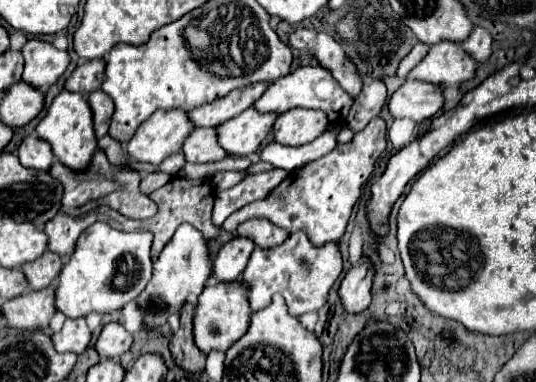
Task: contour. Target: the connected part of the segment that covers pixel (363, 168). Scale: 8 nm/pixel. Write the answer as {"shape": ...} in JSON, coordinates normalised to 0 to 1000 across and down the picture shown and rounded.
{"shape":[[[700,309],[688,330],[666,346],[651,377],[632,377],[610,408],[543,450],[498,518],[472,529],[450,545],[446,555],[431,560],[412,597],[427,613],[438,613],[442,592],[453,586],[453,576],[498,571],[506,586],[535,602],[539,613],[569,607],[576,628],[584,628],[584,639],[591,644],[632,634],[636,618],[644,613],[659,539],[674,513],[674,487],[688,471],[700,424],[715,398],[718,398],[718,319],[711,309]]]}

